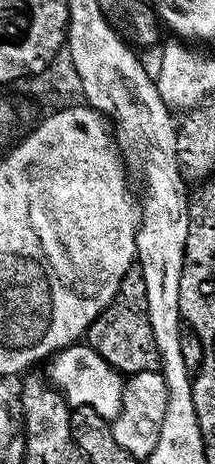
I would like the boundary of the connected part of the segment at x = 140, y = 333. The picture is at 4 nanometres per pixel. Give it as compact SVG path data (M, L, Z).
M131 269L127 272L127 276L123 276L115 300L90 324L83 338L90 348L99 352L99 356L103 356L103 360L107 360L107 364L111 364L114 370L122 376L132 376L139 372L151 372L152 370L160 371L161 353L155 346L155 336L151 334L151 320L147 314L147 288L143 288L143 276L140 270Z

